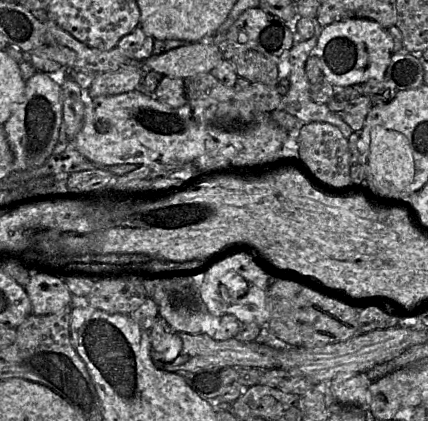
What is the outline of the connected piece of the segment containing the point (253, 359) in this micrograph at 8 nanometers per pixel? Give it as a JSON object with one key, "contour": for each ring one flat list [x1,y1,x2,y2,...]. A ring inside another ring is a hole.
{"contour":[[180,333,181,349,172,361,165,360,160,354,152,351,152,359,156,366,166,372,179,373,187,371,196,371,202,368,213,367,253,367,262,370,279,368,279,350,285,345,269,345,267,343,240,342,234,338,225,341,217,341,209,335,198,333]]}

